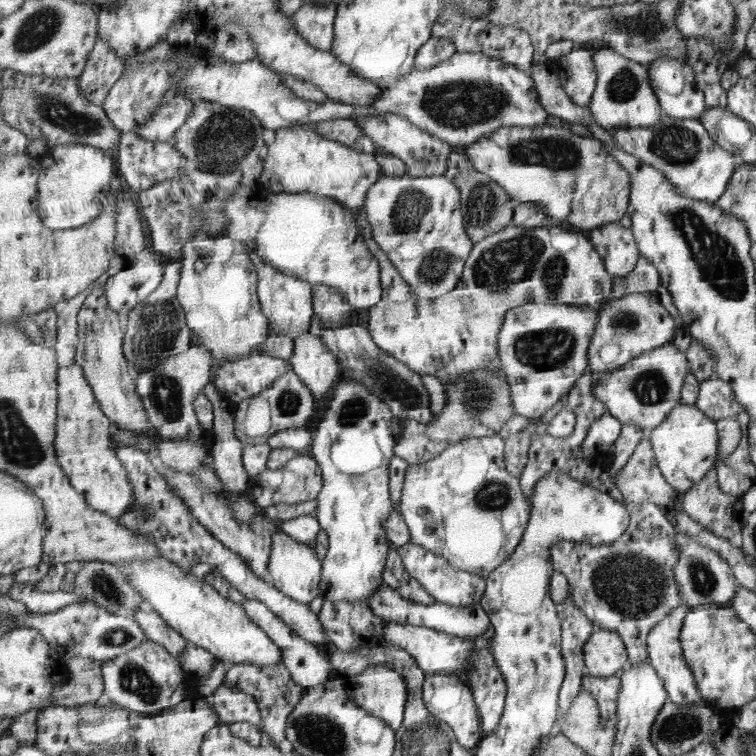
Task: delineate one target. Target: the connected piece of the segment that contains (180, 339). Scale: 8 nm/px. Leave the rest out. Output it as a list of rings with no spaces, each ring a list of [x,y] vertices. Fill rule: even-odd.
[[[181,260],[167,264],[164,281],[149,295],[149,298],[140,302],[136,309],[130,312],[125,323],[124,356],[136,375],[145,373],[145,370],[153,370],[167,358],[186,352],[191,346],[193,331],[188,326],[187,315],[178,297],[181,270],[183,270]]]

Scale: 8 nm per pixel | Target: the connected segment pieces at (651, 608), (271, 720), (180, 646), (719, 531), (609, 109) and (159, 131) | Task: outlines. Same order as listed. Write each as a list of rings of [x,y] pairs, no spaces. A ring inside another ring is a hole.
[[[618,488],[615,498],[625,502],[631,513],[631,524],[613,544],[595,545],[589,542],[565,540],[552,546],[551,558],[556,572],[563,573],[572,586],[572,600],[577,608],[600,629],[613,630],[625,640],[628,663],[645,661],[648,636],[673,609],[683,605],[675,568],[681,560],[681,546],[677,544],[677,527],[670,513],[660,505],[627,502]]]
[[[283,662],[276,665],[254,665],[251,663],[234,663],[227,669],[223,685],[237,687],[245,693],[252,694],[260,707],[263,727],[273,736],[275,747],[279,748],[287,738],[288,718],[296,709],[306,688],[293,680],[290,670]]]
[[[152,607],[139,608],[134,618],[145,630],[145,634],[149,636],[149,641],[164,645],[175,658],[179,659],[179,656],[183,654],[183,650],[187,648],[188,640],[184,635],[179,634],[177,630],[169,626],[167,620]]]
[[[715,467],[705,475],[699,484],[682,495],[682,503],[687,514],[691,514],[693,518],[697,519],[697,522],[701,522],[707,530],[711,530],[713,534],[719,535],[721,538],[735,541],[743,532],[748,515],[744,510],[744,498],[741,495],[725,494],[721,490]]]
[[[609,46],[593,51],[593,61],[595,70],[599,72],[599,82],[587,107],[595,124],[613,133],[625,128],[649,128],[661,121],[663,110],[649,78],[649,67],[625,58]]]
[[[169,94],[157,112],[153,113],[152,121],[140,126],[136,132],[143,136],[143,140],[170,142],[189,119],[195,104],[195,100],[185,94]]]

